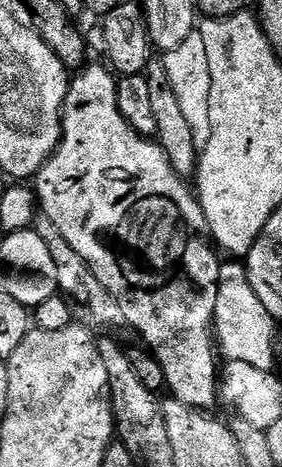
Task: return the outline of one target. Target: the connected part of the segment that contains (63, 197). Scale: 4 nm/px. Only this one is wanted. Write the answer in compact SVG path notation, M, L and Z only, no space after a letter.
M104 63L93 64L80 69L70 79L69 94L65 99L65 115L61 118L62 138L61 145L54 152L53 157L48 160L38 171L35 177L35 191L40 211L47 218L55 222L56 227L76 251L87 262L87 266L94 271L96 278L103 282L103 286L119 302L126 315L126 322L130 329L134 328L139 335L145 339L144 347L153 353L163 366L165 375L165 386L170 397L183 402L187 406L197 408L200 412L212 413L213 407L219 404L219 364L217 368L218 353L215 351L215 329L213 319L215 318L215 298L219 298L219 270L223 260L215 247L210 234L209 223L201 209L201 202L197 199L196 191L189 188L184 179L177 175L171 166L167 154L161 145L154 142L148 136L141 136L129 125L127 118L117 105L117 81L118 77Z

